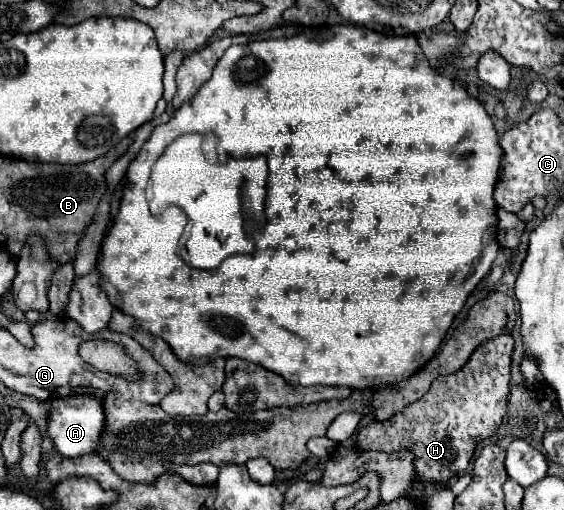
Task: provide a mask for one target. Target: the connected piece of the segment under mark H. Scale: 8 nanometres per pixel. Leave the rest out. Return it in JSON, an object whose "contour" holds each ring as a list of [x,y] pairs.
{"contour":[[[499,335],[479,345],[469,361],[451,375],[439,375],[429,391],[415,403],[403,407],[389,421],[369,421],[363,425],[355,439],[355,449],[363,451],[411,451],[415,455],[415,487],[427,481],[451,485],[451,479],[467,471],[479,441],[491,437],[507,411],[509,371],[511,371],[513,337]]]}

